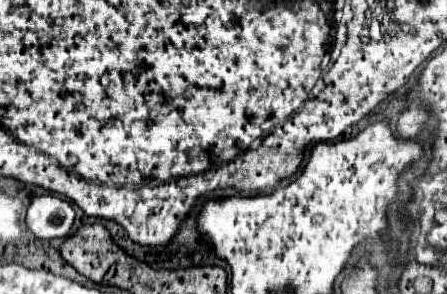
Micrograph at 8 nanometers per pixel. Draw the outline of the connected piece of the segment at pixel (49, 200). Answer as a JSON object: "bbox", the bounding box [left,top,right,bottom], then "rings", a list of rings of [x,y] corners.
{"bbox":[25,194,73,240],"rings":[[[45,194],[33,198],[25,216],[27,228],[41,240],[65,238],[73,226],[73,208],[67,200]]]}

